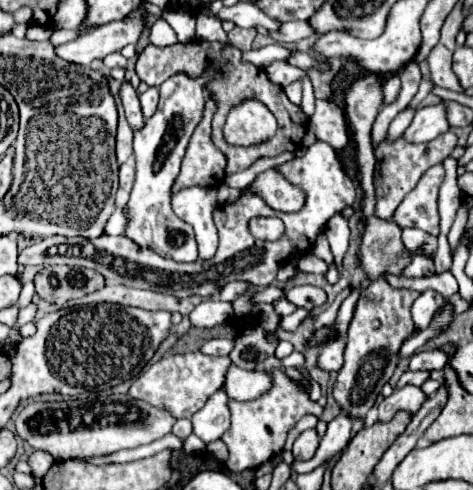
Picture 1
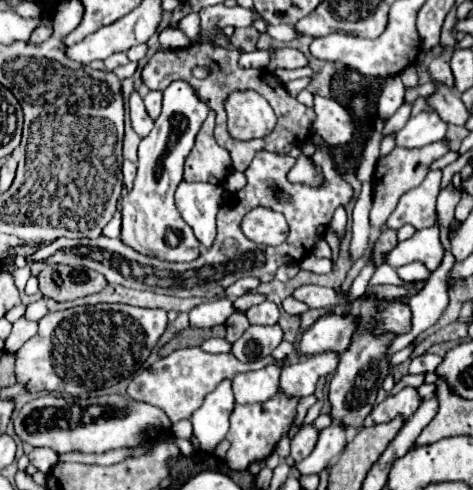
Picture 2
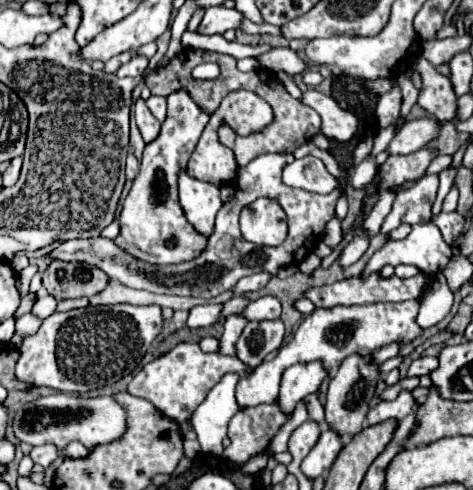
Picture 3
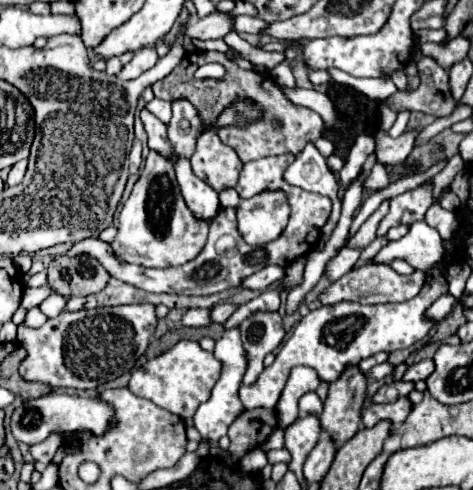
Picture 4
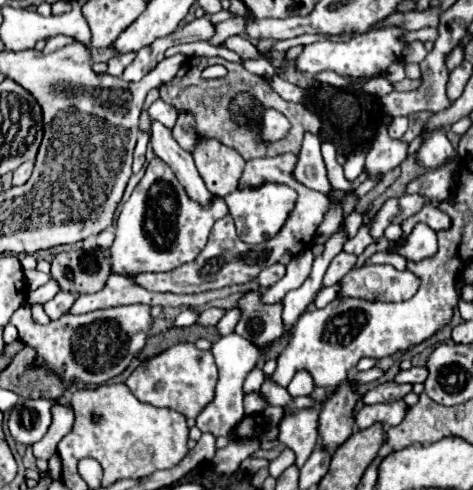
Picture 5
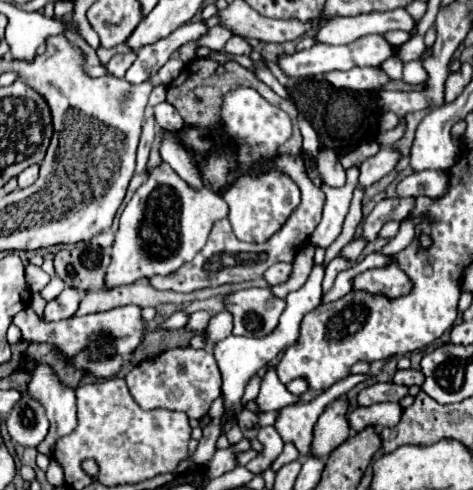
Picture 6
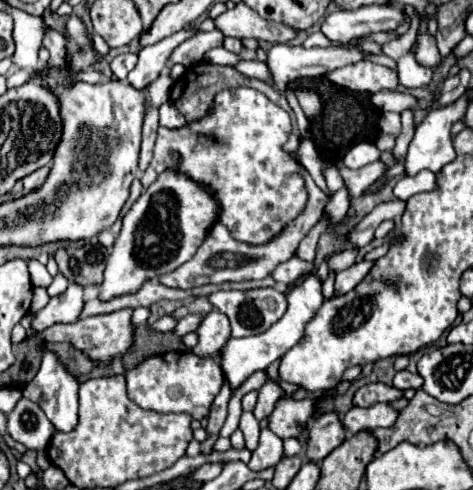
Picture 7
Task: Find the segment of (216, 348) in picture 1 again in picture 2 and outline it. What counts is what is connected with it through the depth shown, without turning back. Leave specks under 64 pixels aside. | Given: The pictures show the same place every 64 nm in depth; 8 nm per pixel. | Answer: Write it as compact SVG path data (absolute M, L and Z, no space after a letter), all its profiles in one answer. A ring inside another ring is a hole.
M208 338L202 342L200 346L204 352L210 352L210 354L220 354L220 352L230 352L230 344L224 340L224 338Z

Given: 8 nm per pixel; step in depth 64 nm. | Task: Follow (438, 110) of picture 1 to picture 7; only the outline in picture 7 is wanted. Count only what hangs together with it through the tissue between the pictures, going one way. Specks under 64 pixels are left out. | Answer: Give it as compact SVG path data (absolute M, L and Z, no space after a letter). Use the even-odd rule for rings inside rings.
M380 160L364 166L364 168L358 168L358 170L350 170L342 164L336 164L336 170L340 172L342 180L344 180L344 186L348 188L348 194L350 198L358 198L364 190L368 190L378 178L384 176L386 168Z

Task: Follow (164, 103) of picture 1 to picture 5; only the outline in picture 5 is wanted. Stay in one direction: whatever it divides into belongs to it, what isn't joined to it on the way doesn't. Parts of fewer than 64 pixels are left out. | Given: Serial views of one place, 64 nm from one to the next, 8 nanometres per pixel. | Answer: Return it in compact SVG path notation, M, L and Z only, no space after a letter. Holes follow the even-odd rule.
M178 114L178 122L176 122L176 128L172 130L172 134L176 136L176 140L180 140L180 146L188 152L192 152L198 144L198 134L196 134L196 128L194 128L194 118L192 114ZM152 158L144 178L122 206L116 224L116 240L112 244L112 274L134 276L142 272L170 272L192 262L206 246L210 228L228 214L224 198L216 196L208 206L194 202L174 172L160 158Z

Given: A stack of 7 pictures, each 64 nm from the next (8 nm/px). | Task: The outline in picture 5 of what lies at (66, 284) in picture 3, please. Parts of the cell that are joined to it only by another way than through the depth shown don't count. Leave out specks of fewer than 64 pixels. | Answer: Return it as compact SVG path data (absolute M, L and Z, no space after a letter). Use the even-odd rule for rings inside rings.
M102 250L60 252L52 260L52 278L60 288L76 294L92 294L104 288L110 276L110 262Z

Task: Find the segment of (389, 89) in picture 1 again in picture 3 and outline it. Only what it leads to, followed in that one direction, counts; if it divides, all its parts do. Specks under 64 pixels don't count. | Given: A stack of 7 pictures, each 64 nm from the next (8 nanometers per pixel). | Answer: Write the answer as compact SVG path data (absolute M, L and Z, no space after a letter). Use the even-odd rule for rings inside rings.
M394 84L388 94L380 96L378 106L376 106L376 118L378 118L378 126L380 126L380 128L390 126L390 124L398 118L398 114L400 114L400 104L402 104L402 94L400 94L398 86Z

